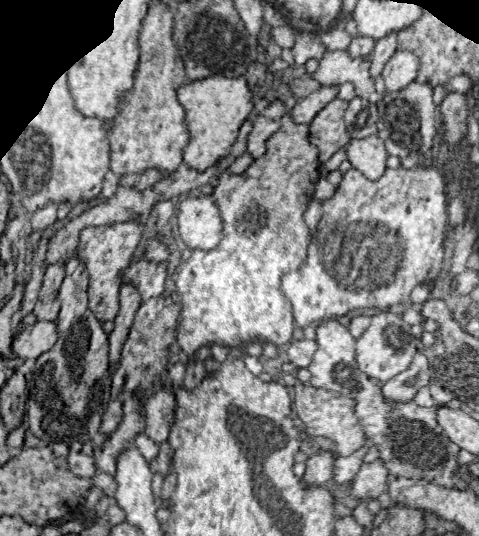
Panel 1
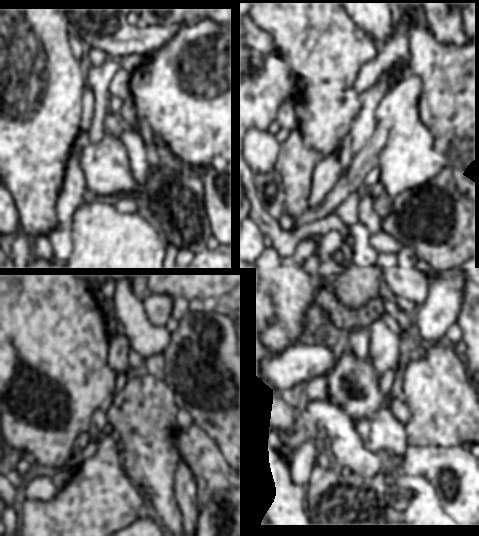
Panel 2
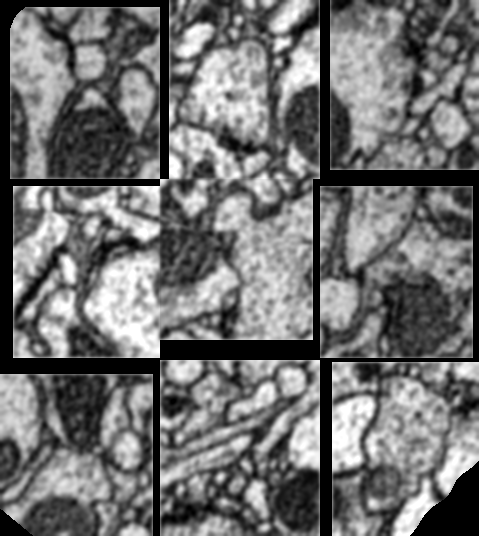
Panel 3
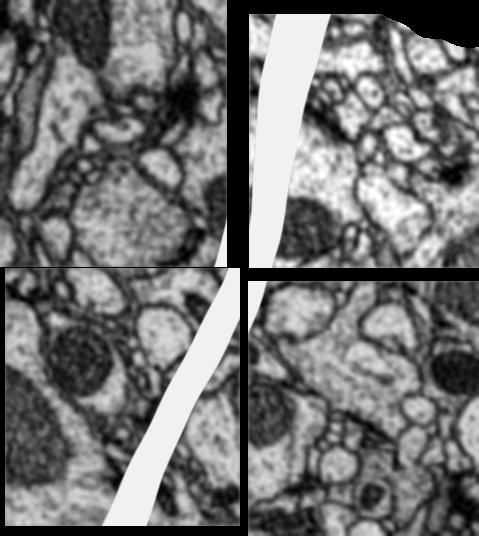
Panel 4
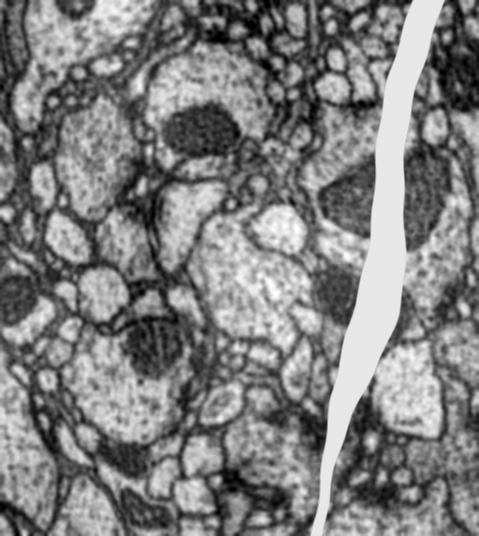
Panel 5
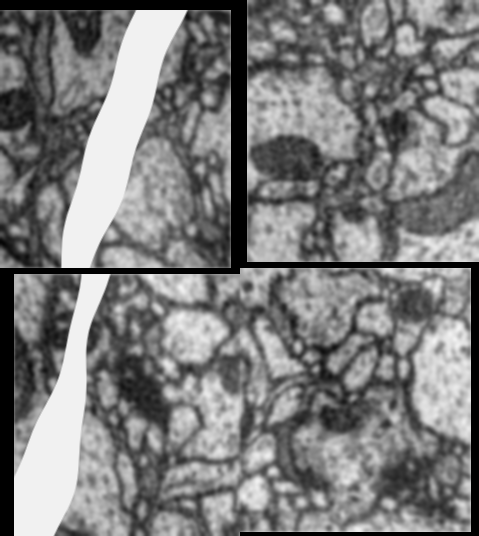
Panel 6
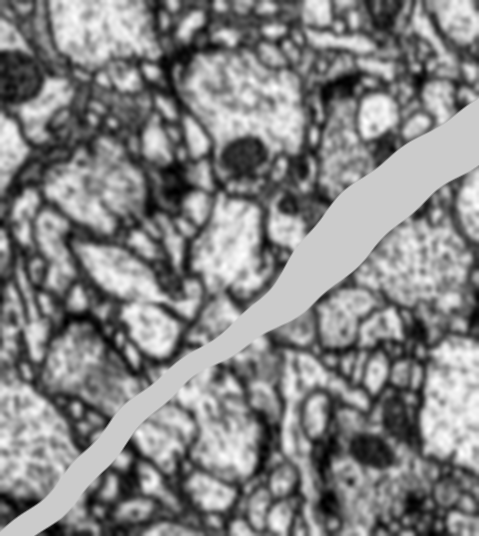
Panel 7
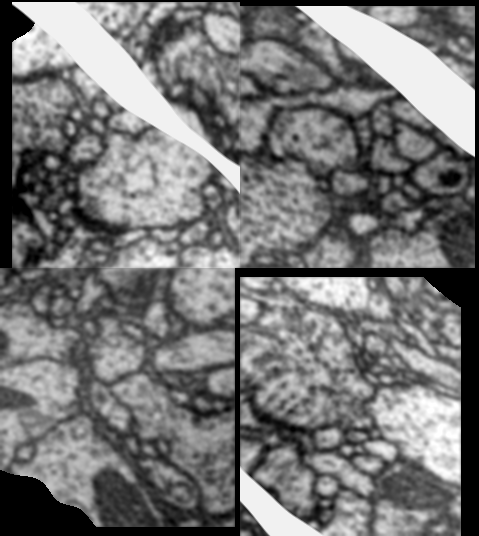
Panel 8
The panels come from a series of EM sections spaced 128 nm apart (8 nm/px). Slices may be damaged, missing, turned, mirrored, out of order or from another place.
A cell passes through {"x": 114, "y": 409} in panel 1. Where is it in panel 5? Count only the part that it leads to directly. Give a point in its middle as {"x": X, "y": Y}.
{"x": 303, "y": 137}

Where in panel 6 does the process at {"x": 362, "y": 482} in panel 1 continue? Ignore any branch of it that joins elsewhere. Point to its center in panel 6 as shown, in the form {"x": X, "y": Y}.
{"x": 51, "y": 207}

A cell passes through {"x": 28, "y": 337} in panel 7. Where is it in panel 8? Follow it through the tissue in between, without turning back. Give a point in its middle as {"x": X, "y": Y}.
{"x": 178, "y": 491}

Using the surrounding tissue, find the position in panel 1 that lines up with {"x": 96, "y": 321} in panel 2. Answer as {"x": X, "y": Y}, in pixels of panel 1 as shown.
{"x": 171, "y": 484}

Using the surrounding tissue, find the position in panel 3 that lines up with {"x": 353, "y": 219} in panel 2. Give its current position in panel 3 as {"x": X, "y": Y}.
{"x": 242, "y": 467}

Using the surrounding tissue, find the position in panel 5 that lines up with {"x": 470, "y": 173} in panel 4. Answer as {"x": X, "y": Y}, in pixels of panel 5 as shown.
{"x": 373, "y": 117}

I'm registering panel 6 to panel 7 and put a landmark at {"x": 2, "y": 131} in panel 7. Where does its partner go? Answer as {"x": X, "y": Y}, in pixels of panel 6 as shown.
{"x": 1, "y": 167}

